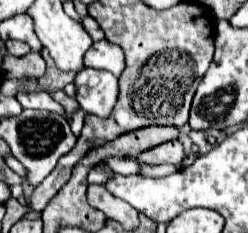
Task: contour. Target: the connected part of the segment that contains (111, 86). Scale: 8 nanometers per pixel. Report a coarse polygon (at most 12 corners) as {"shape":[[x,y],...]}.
{"shape":[[108,71],[76,73],[76,101],[86,113],[108,117],[118,79]]}

